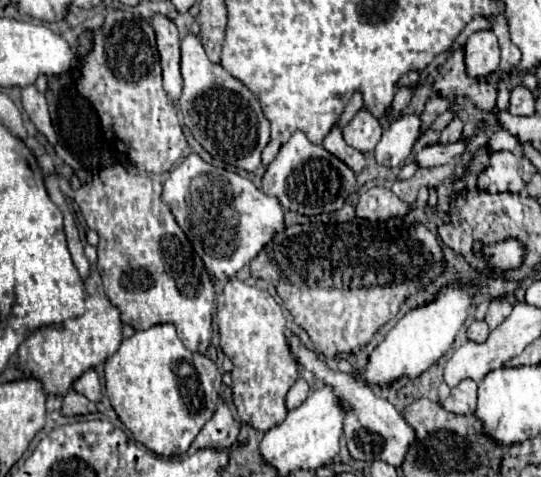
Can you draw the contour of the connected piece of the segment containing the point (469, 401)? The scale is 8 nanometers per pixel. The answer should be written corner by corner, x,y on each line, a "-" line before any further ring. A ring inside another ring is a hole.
463,380
451,388
449,398
443,402
443,408
453,414
473,414
477,406
477,384
473,380

